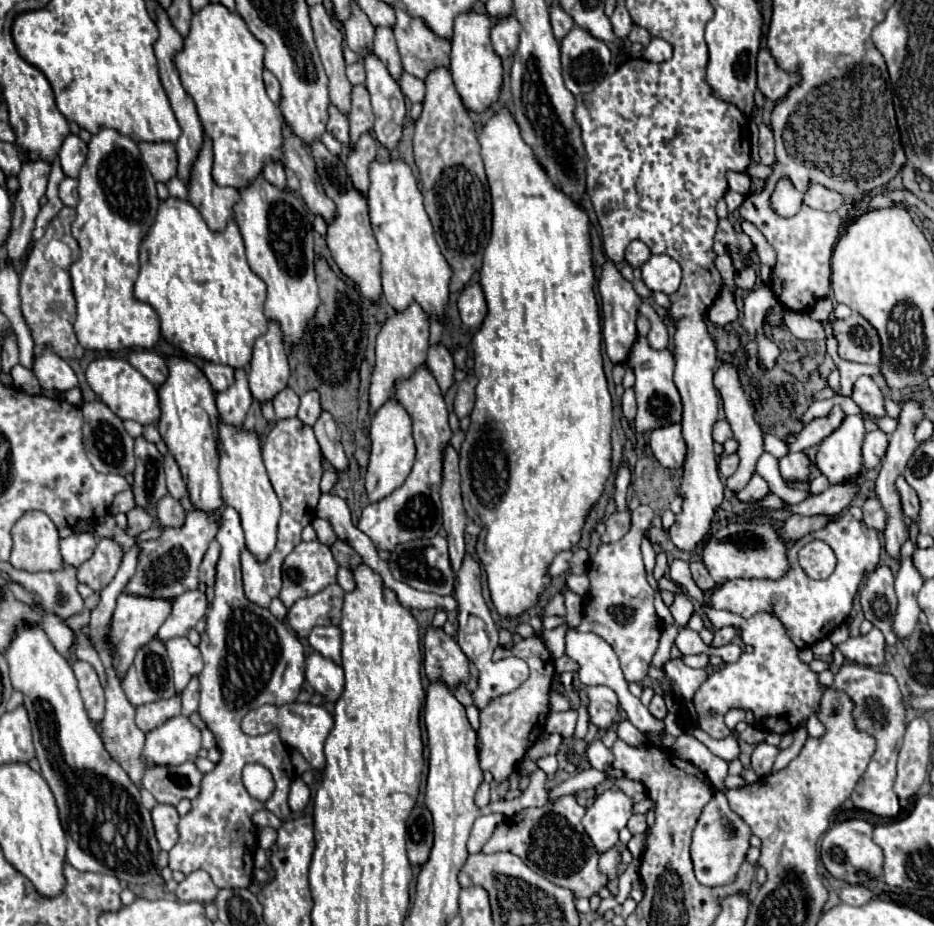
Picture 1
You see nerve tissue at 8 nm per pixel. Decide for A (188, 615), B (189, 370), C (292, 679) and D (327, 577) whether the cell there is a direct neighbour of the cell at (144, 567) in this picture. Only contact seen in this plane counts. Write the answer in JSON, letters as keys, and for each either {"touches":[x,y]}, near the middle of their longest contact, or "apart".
{"A":{"touches":[184,592]},"B":{"touches":[207,512]},"C":{"touches":[218,522]},"D":"apart"}

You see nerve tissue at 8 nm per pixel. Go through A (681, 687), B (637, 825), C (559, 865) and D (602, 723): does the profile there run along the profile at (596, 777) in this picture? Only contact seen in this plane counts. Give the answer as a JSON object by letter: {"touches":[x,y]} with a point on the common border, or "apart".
{"A":"apart","B":"apart","C":{"touches":[559,797]},"D":"apart"}

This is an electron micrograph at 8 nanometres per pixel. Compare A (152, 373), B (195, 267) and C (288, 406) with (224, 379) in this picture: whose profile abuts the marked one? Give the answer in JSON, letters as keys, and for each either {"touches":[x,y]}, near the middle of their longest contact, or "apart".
{"A":"apart","B":{"touches":[220,364]},"C":"apart"}

